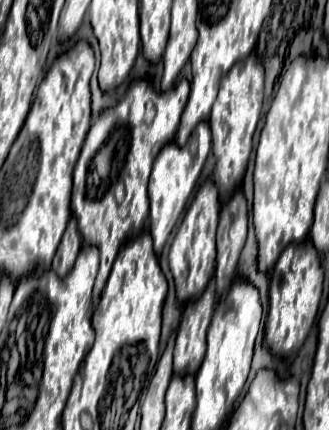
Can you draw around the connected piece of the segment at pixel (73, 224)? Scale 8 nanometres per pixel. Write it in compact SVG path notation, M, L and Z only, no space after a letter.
M71 217L69 223L67 223L67 229L63 233L63 239L59 243L59 249L55 253L55 261L51 265L51 269L59 277L65 277L67 271L73 267L73 261L79 253L79 247L81 247L81 235L79 235L79 229L77 229L77 219Z

